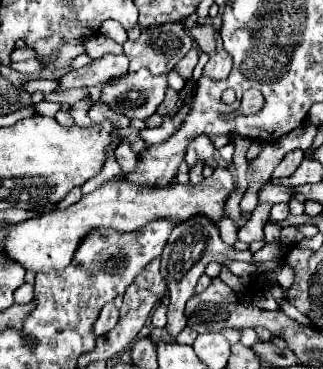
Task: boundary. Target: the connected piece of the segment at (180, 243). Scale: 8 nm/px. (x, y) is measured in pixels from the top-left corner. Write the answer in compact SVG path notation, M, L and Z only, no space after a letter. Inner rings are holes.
M190 217L190 221L180 221L170 237L168 237L168 243L164 247L164 253L162 253L162 261L160 261L160 273L168 285L168 291L170 291L170 307L168 307L168 333L172 337L176 337L184 325L186 325L186 315L184 315L184 305L186 301L194 295L194 285L196 281L200 279L200 275L204 273L206 265L216 261L220 265L228 265L230 261L248 261L252 263L252 253L250 251L236 251L234 247L226 245L222 239L220 239L220 233L218 233L218 225L214 221L208 221L208 217Z

